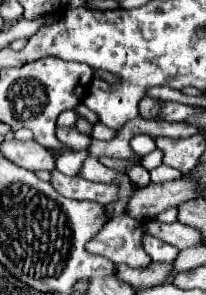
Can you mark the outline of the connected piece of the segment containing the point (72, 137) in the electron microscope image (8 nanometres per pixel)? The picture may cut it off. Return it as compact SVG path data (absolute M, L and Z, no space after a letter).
M56 129L56 137L64 145L64 149L70 153L82 151L90 145L90 137L80 133L78 129Z

